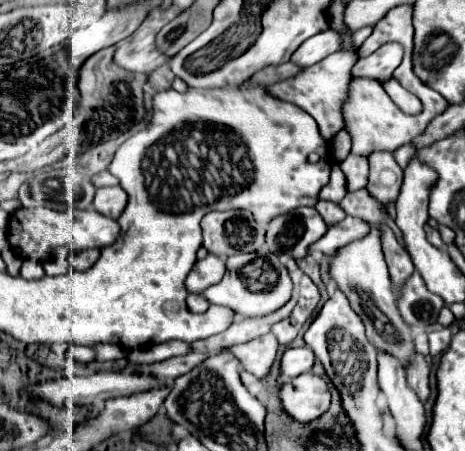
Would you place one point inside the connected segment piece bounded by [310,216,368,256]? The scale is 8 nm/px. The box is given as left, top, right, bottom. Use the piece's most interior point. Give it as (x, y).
(340, 234)

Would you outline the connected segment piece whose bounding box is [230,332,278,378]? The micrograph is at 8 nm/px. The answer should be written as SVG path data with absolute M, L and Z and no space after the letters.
M270 332L266 336L254 338L250 342L244 342L240 346L232 346L230 348L234 352L234 356L242 362L244 370L248 370L250 374L254 374L256 378L262 378L268 374L274 358L276 358L276 350L278 350L278 340L276 336Z

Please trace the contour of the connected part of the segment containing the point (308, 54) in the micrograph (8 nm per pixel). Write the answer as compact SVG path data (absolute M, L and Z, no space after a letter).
M324 30L324 32L310 36L308 40L304 40L300 44L300 48L292 54L292 62L302 68L308 68L308 66L320 62L324 58L324 54L328 56L336 50L338 50L338 34L334 30Z

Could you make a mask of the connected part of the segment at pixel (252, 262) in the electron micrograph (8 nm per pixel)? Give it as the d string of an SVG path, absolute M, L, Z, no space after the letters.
M260 250L260 252L250 252L250 254L240 252L236 256L230 256L226 260L224 278L218 284L206 288L202 294L208 298L210 304L228 306L230 310L242 316L264 316L282 308L290 300L292 290L294 284L288 276L286 266L278 260L278 256L268 250Z

